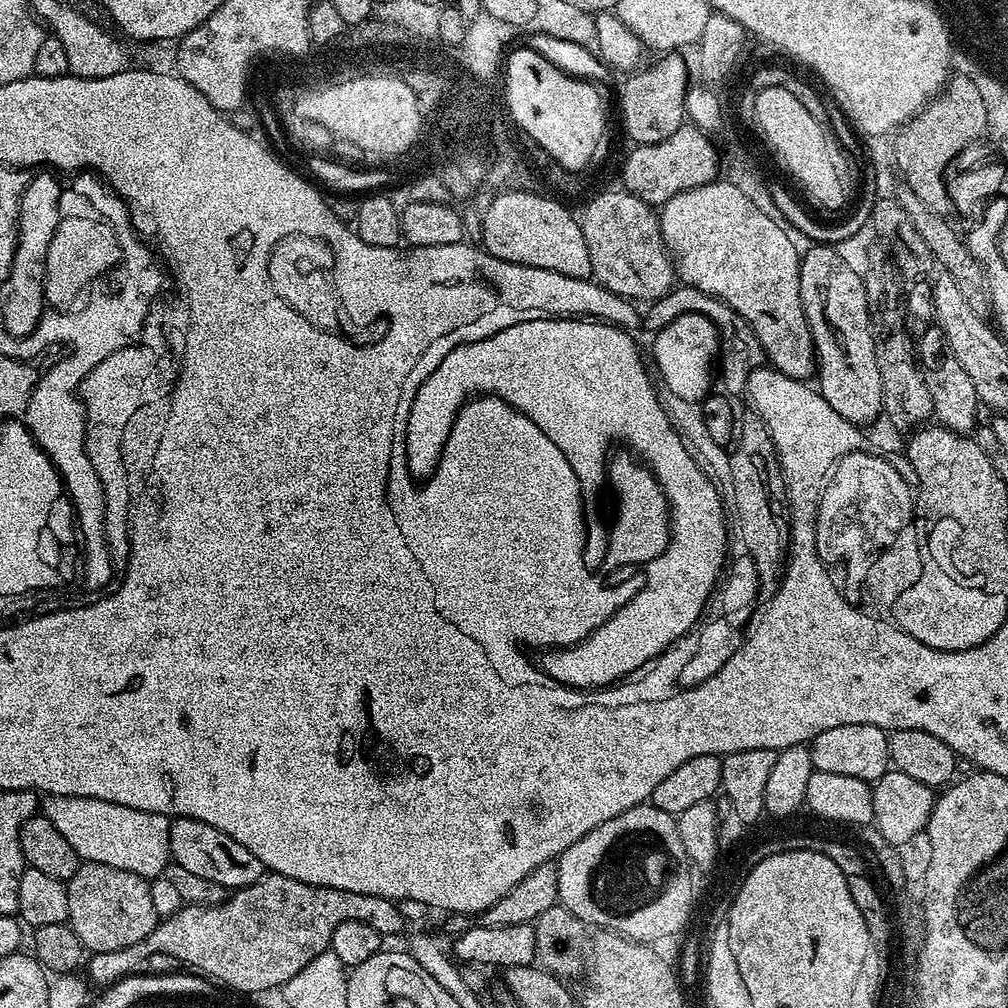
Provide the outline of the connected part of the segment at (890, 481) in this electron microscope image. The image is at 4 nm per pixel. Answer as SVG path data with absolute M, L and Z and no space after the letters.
M871 451L850 452L850 458L842 462L836 480L828 488L822 510L820 510L820 538L828 538L828 522L834 518L834 508L846 508L846 504L862 504L858 511L863 515L864 504L868 504L868 510L876 508L884 512L884 516L890 512L890 520L902 522L906 527L914 518L914 492L912 487L904 482L901 474L896 471L887 457L872 454Z

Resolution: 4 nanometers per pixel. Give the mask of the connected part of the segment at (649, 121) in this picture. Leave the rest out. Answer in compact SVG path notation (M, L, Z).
M664 54L657 64L641 67L620 88L620 120L633 145L662 142L685 123L684 100L688 96L688 64L680 54Z

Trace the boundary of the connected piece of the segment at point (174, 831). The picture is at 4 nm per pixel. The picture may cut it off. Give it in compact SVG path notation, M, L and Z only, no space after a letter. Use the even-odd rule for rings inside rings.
M178 816L170 826L171 859L185 870L207 878L209 882L218 882L218 886L229 890L245 888L266 874L265 866L242 846L242 842L234 842L230 834L222 834L222 830L214 830L214 826L206 826L206 822L198 822L194 818Z

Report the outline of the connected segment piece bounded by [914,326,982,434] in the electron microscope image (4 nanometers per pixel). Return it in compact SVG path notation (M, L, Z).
M938 326L931 327L921 334L920 341L919 338L915 341L914 352L918 357L926 390L930 392L930 402L935 419L952 432L971 433L978 424L976 411L981 411L982 408L974 390L974 382L970 382L970 374L962 370L962 362L954 358L954 350L950 350L942 329Z

